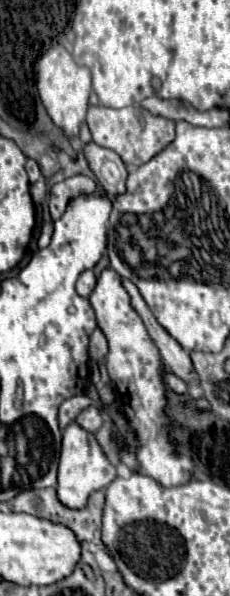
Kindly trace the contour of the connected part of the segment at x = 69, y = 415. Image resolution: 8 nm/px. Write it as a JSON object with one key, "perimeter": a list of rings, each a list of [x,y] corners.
{"perimeter":[[[73,396],[73,398],[67,398],[61,408],[59,408],[59,428],[65,430],[69,422],[73,422],[77,418],[77,414],[81,410],[85,410],[87,406],[91,404],[91,400],[87,396]]]}

